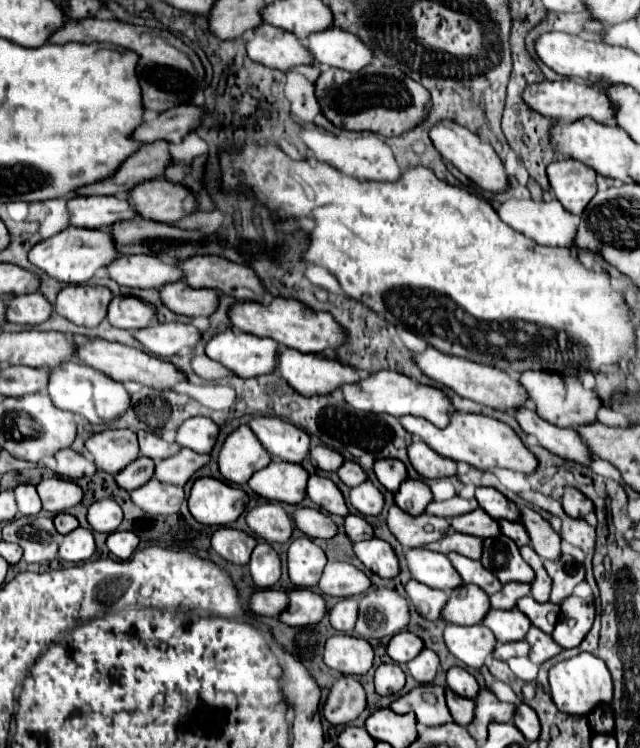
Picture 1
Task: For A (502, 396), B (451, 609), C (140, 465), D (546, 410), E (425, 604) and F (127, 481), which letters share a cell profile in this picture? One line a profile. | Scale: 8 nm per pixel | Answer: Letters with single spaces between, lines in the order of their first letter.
A
B
C F
D
E

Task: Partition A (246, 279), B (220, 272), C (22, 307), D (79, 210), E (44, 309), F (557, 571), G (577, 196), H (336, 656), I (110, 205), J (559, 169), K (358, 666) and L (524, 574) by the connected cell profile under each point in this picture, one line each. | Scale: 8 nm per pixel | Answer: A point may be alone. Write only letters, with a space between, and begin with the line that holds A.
A B
C E
D I
F
G J
H K
L

